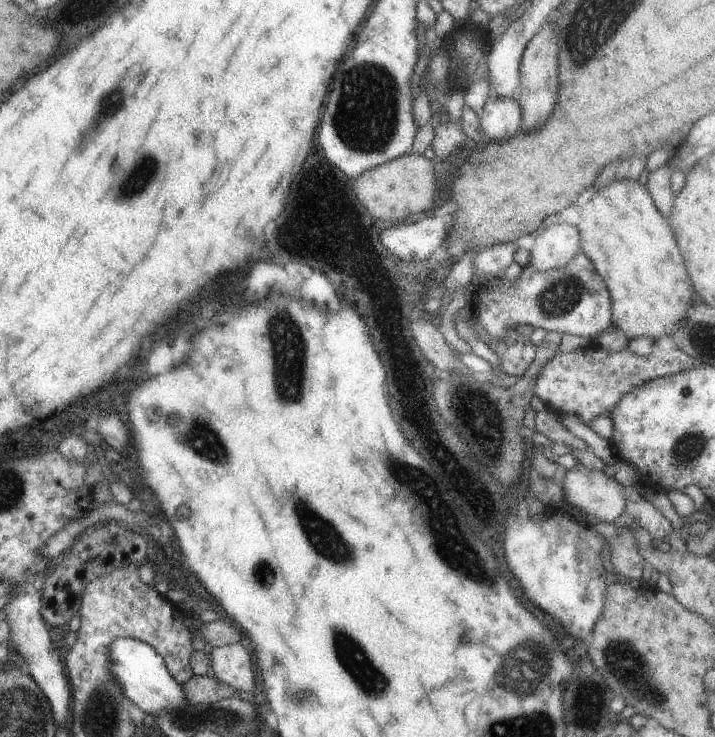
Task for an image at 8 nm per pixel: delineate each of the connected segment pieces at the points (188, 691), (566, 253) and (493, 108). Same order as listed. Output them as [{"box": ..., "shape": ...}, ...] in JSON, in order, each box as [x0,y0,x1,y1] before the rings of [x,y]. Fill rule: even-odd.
[{"box":[180,675,224,705],"shape":[[[192,675],[185,683],[180,684],[184,702],[197,705],[210,704],[224,699],[223,685],[208,675]]]},{"box":[527,224,580,273],"shape":[[[549,224],[533,240],[527,266],[537,273],[564,266],[580,252],[573,225]]]},{"box":[477,97,521,142],"shape":[[[491,97],[483,104],[477,113],[479,125],[489,136],[489,141],[501,142],[513,137],[520,128],[521,112],[520,105],[513,97]]]}]

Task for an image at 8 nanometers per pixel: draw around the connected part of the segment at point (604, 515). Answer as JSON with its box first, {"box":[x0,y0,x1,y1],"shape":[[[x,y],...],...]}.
{"box":[559,465,627,521],"shape":[[[582,465],[565,470],[559,478],[562,502],[601,521],[613,521],[623,511],[627,494],[613,476],[588,470]]]}

